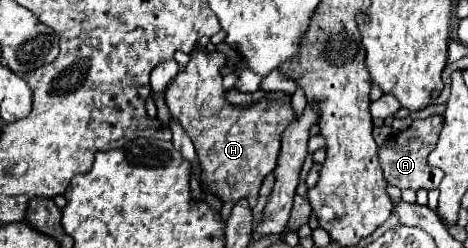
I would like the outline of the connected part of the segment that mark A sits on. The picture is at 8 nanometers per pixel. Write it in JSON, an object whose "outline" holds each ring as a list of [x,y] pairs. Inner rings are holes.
{"outline":[[[434,114],[434,116],[428,116],[426,120],[414,120],[404,132],[394,134],[386,144],[380,146],[380,150],[378,150],[380,164],[382,164],[388,184],[392,184],[400,190],[406,190],[406,188],[434,190],[434,188],[438,188],[438,184],[442,180],[442,170],[428,166],[426,158],[434,150],[440,130],[442,130],[442,116]]]}

